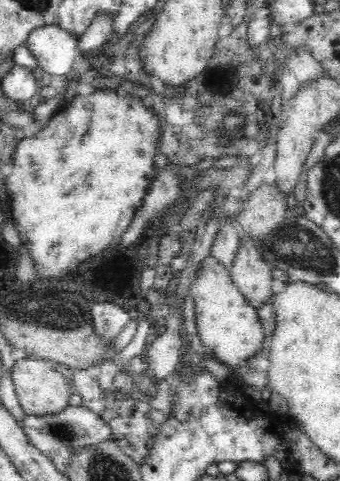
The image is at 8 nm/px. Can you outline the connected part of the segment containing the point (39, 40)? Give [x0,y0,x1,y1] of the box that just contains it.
[26,25,77,76]

